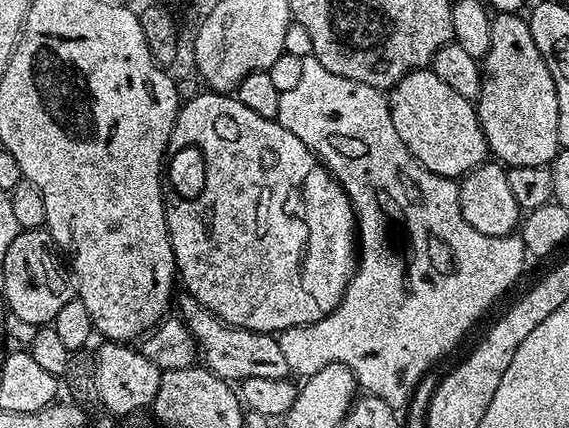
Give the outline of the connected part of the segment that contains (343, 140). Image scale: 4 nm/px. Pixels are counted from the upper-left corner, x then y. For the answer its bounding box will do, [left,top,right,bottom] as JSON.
[276,54,527,409]

